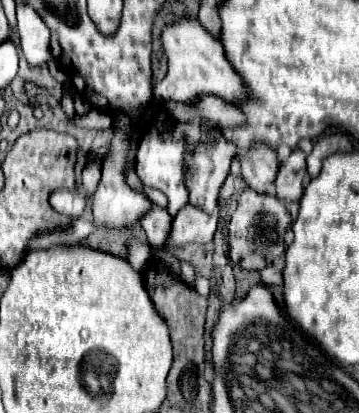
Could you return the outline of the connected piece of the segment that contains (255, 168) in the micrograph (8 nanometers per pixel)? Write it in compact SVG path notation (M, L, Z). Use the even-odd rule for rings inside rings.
M254 144L250 150L238 150L238 160L242 164L244 182L258 194L268 194L266 186L274 182L278 174L278 158L276 152L266 144ZM258 158L258 162L252 162Z

